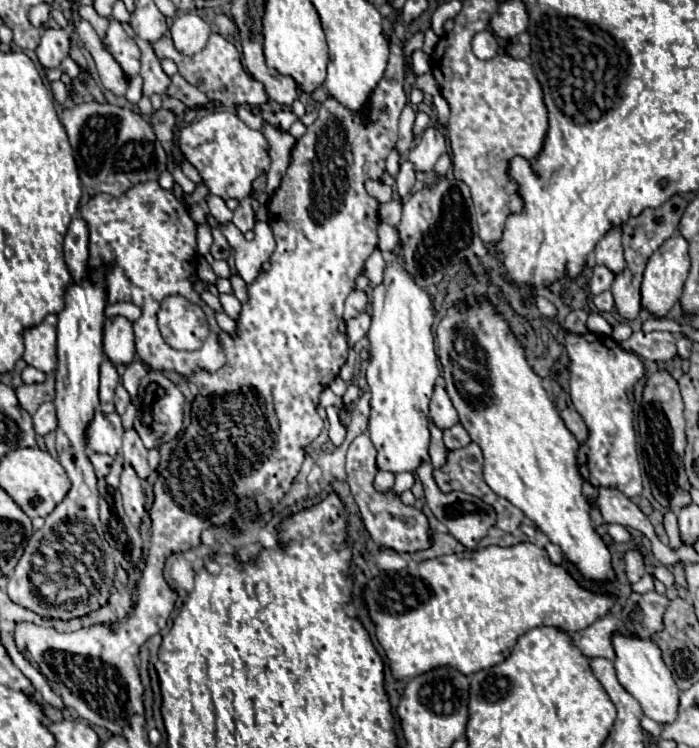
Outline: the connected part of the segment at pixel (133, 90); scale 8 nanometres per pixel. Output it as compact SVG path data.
M136 74L136 76L128 78L126 98L128 98L130 102L134 102L134 104L136 104L136 102L142 98L142 76L140 76L140 74Z

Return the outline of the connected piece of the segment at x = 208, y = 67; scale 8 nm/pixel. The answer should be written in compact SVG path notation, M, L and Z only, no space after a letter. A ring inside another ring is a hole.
M212 32L206 48L194 56L184 56L180 54L174 44L172 44L172 38L170 34L166 34L160 42L156 42L154 46L154 52L158 58L172 58L178 66L178 72L192 84L196 86L200 92L204 92L208 96L208 100L216 100L220 104L224 104L226 108L234 108L238 104L248 104L248 106L264 106L270 102L266 90L264 90L264 84L258 82L252 74L248 74L242 66L242 56L240 52L236 50L236 46L226 40L224 36L220 36L218 32Z

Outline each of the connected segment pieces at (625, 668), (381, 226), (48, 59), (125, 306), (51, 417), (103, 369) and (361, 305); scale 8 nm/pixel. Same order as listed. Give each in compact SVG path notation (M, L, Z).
M614 634L612 646L614 646L614 652L616 652L614 668L616 668L618 682L626 688L626 692L630 692L640 702L642 712L648 718L656 720L658 724L672 722L672 718L676 718L680 690L678 690L678 686L672 678L672 672L668 670L668 666L662 660L662 650L658 648L658 644L648 640L648 638Z
M380 220L378 222L378 248L382 252L386 252L386 250L392 250L392 246L396 246L396 242L398 242L396 230Z
M46 28L40 44L36 48L38 60L44 68L60 68L62 60L68 58L70 52L70 42L68 42L68 32L62 28Z
M122 302L122 304L110 304L108 310L106 310L106 314L108 314L108 316L112 316L112 314L122 314L122 316L126 316L128 320L132 320L132 318L136 320L142 312L140 312L138 306L130 304L130 302Z
M44 402L32 418L34 418L36 434L40 434L40 436L46 436L48 432L54 432L56 426L58 426L58 422L56 422L56 408L54 408L52 402Z
M104 358L102 366L100 366L100 404L102 404L102 412L114 412L114 388L120 382L120 374L116 372L116 366Z
M352 290L346 298L346 306L344 306L344 320L350 320L354 318L356 314L360 314L360 310L366 310L366 304L368 304L368 298L366 298L366 292L362 290Z

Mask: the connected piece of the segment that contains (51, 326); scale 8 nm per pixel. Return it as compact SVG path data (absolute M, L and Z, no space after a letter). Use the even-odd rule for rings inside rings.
M48 314L40 324L24 330L24 360L42 370L44 374L52 374L56 370L56 314Z

